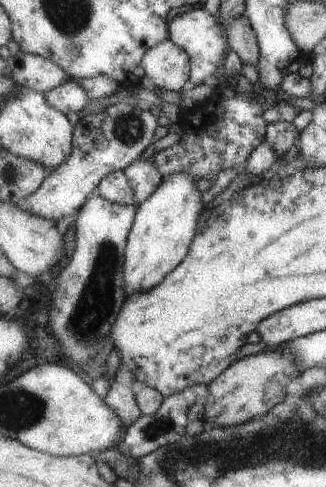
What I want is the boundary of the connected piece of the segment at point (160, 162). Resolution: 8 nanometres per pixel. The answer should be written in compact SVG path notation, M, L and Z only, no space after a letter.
M226 81L215 88L214 96L203 105L181 109L181 139L163 151L150 153L164 181L176 173L184 172L196 180L209 179L212 184L222 170L232 168L235 173L242 173L248 166L250 155L267 137L267 106L254 92L236 92L235 84L235 81Z

